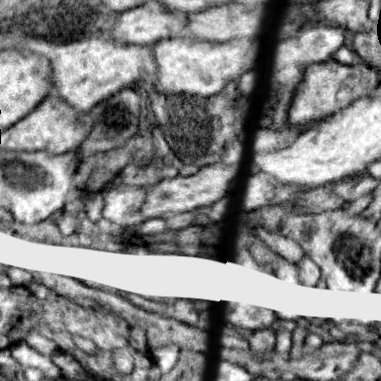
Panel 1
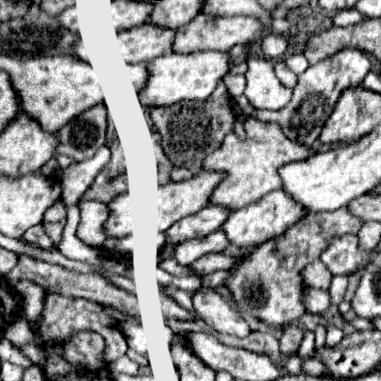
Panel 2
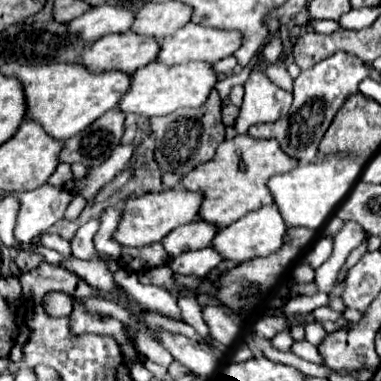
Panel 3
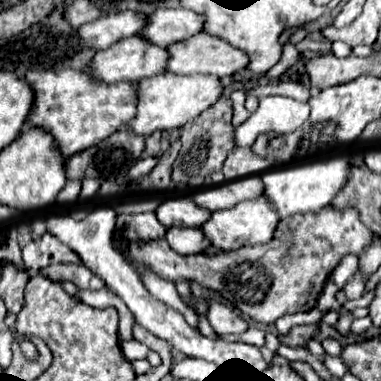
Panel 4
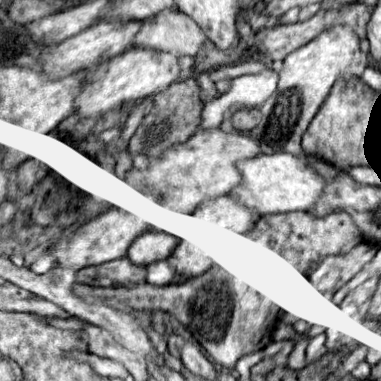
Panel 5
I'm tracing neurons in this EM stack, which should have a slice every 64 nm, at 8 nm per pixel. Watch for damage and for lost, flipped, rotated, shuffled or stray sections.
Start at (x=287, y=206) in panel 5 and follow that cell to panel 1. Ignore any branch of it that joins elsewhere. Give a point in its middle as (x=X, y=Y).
(x=343, y=148)

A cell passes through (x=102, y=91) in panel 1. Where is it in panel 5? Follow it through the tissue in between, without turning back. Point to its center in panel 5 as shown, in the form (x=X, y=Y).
(x=27, y=105)

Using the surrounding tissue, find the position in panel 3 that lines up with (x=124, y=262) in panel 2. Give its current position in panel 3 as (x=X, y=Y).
(x=145, y=268)

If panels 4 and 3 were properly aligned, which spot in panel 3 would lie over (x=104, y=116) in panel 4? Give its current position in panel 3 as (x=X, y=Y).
(x=82, y=108)

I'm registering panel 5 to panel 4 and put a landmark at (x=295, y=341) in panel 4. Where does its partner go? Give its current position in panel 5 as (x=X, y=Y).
(x=253, y=380)

